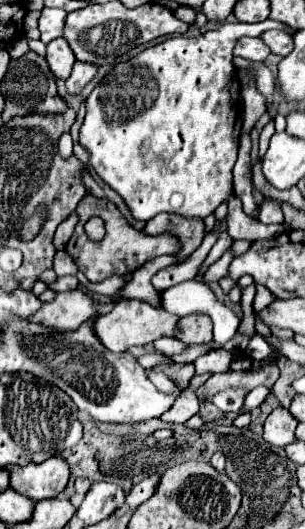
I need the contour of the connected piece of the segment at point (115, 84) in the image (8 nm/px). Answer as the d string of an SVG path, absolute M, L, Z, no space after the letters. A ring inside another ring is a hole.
M265 19L257 25L225 23L199 37L177 35L159 45L147 47L137 57L113 67L87 97L87 115L81 125L79 143L89 153L89 167L121 195L133 219L149 221L157 213L177 213L183 217L205 219L221 203L227 203L227 233L233 239L269 239L285 231L283 225L263 225L243 213L240 199L233 194L233 165L239 149L241 103L239 79L233 65L233 47L243 35L261 35L267 29L289 31L287 25Z

